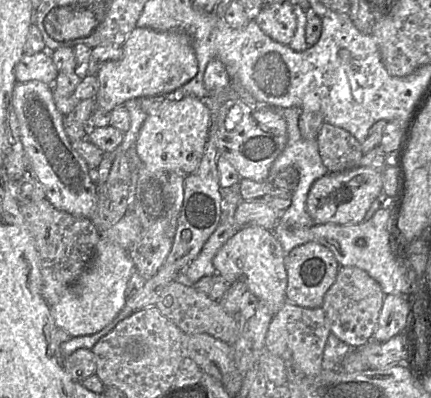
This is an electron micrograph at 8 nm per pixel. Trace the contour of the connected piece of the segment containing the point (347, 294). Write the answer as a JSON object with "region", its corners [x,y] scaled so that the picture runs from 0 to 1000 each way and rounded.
{"region":[[[817,668],[789,671],[745,769],[766,812],[768,837],[819,874],[858,862],[893,744],[882,716],[845,678]]]}

